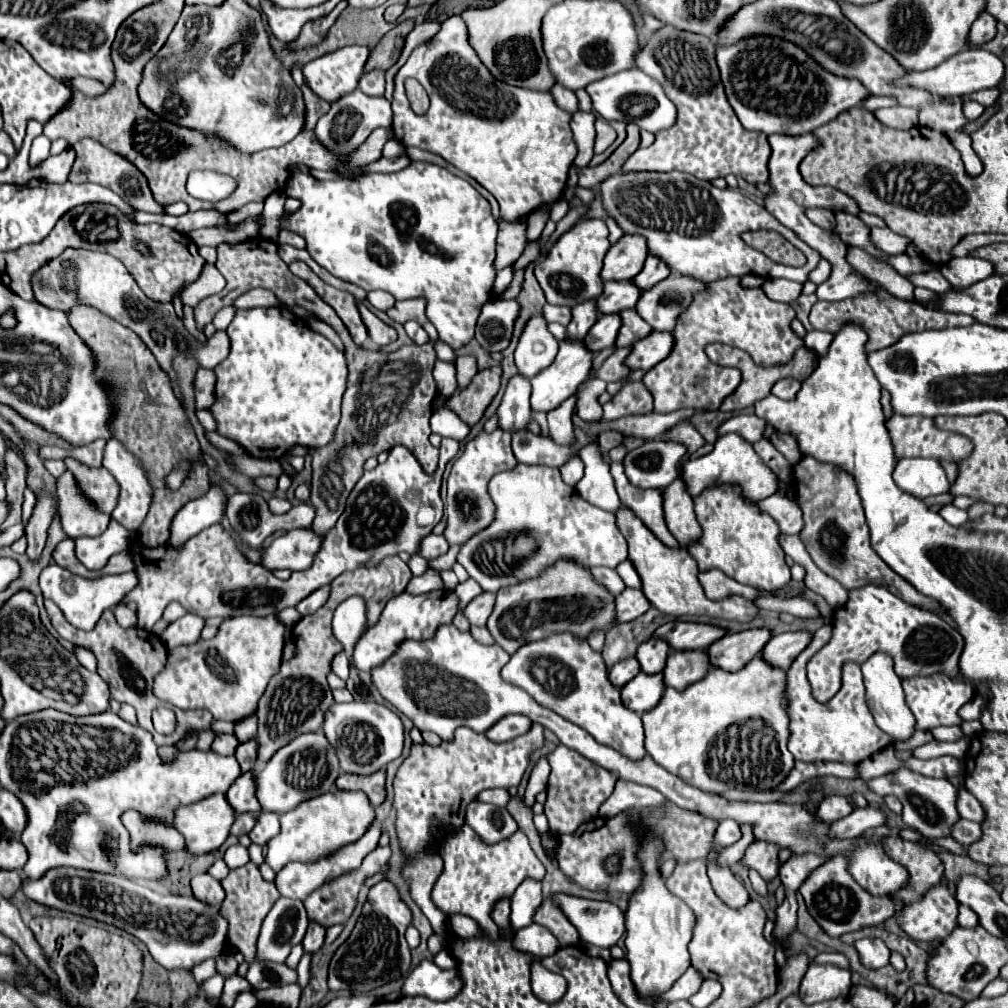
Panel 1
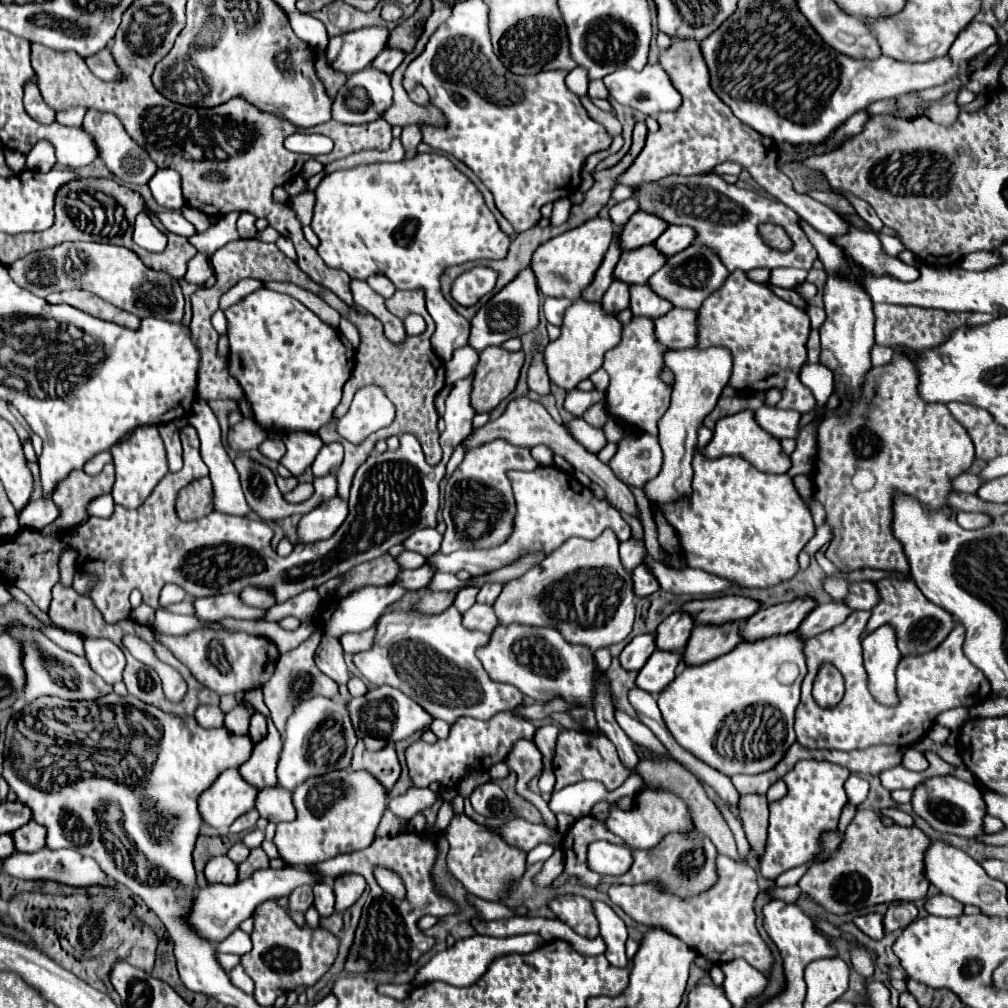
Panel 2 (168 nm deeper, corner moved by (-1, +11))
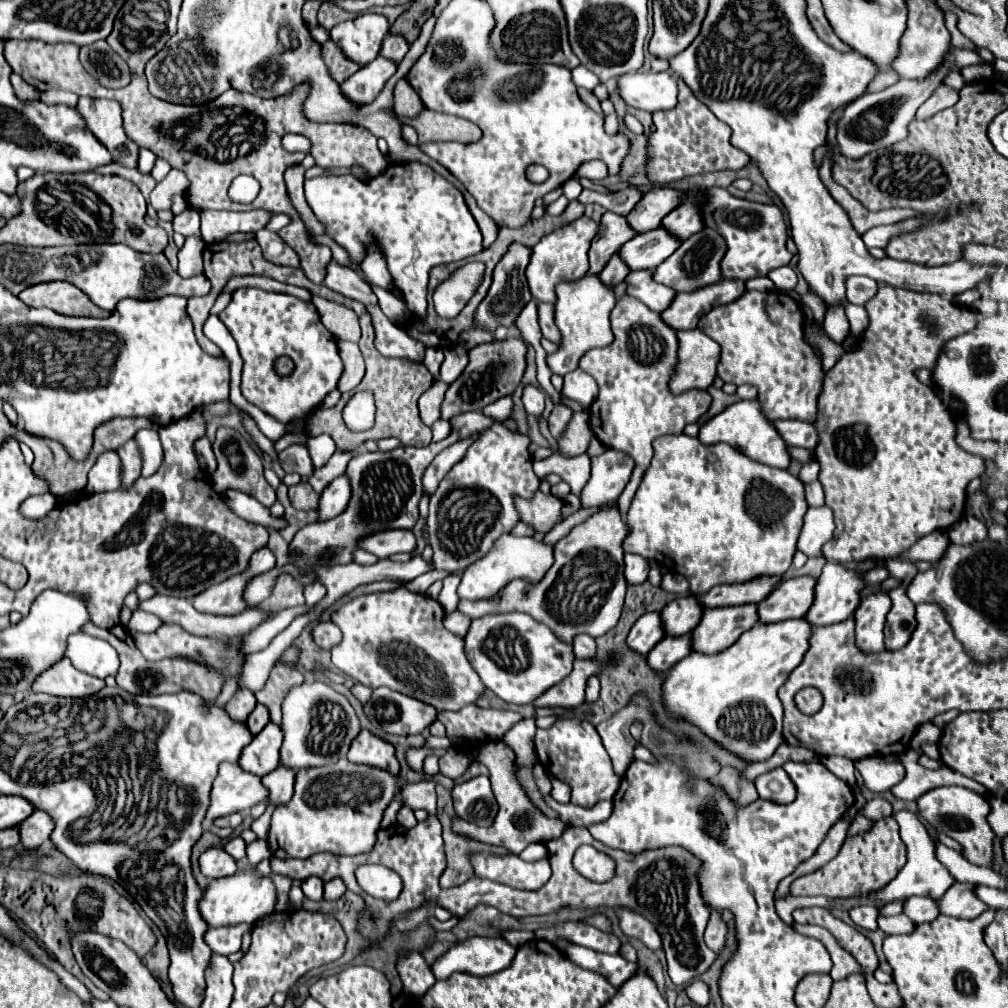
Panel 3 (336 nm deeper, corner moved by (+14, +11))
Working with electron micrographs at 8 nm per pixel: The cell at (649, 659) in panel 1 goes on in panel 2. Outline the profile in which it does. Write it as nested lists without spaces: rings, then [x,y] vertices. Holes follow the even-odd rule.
[[[681,610],[671,614],[657,628],[657,648],[671,650],[671,652],[683,650],[687,646],[693,626],[695,626],[695,620],[691,614],[681,612]]]

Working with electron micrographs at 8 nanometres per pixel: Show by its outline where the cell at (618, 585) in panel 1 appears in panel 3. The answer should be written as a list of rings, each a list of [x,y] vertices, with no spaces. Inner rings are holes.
[[[686,434],[658,438],[654,442],[652,464],[646,470],[626,516],[628,538],[624,538],[622,548],[628,554],[656,560],[666,570],[684,574],[694,594],[706,594],[720,584],[782,576],[792,564],[806,510],[804,486],[788,470],[752,462],[728,444],[704,446],[698,438]]]

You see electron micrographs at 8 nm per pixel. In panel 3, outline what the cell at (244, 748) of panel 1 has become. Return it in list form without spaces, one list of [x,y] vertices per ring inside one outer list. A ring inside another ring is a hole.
[[[258,704],[258,706],[252,710],[252,714],[248,716],[246,726],[248,726],[248,730],[250,730],[252,734],[258,734],[268,722],[270,722],[270,718],[268,718],[268,708],[262,706],[262,704]]]

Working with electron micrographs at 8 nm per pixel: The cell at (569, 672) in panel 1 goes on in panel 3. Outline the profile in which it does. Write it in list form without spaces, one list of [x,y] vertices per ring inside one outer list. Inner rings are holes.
[[[522,612],[476,618],[464,640],[468,662],[484,686],[510,704],[532,704],[542,692],[572,672],[572,646],[560,642],[548,626]]]

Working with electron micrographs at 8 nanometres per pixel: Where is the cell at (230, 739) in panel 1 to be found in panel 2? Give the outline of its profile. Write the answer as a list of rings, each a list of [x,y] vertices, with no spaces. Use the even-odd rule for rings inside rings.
[[[243,702],[239,706],[235,706],[231,712],[227,712],[225,716],[225,726],[229,730],[235,730],[237,734],[247,734],[249,730],[249,720],[255,714],[255,708],[249,702]]]

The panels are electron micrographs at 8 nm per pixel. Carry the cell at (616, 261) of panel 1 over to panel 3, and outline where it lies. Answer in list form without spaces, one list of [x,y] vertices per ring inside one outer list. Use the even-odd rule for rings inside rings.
[[[656,188],[652,192],[648,192],[636,206],[634,210],[626,216],[628,224],[638,232],[648,232],[656,226],[660,226],[662,218],[674,210],[680,204],[680,190],[674,188]]]

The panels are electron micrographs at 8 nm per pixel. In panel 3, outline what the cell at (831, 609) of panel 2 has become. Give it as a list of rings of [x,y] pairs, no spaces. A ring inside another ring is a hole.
[[[826,562],[822,576],[814,588],[814,604],[806,620],[812,626],[828,626],[852,616],[860,604],[860,590],[864,588],[858,572],[846,570],[834,562]]]

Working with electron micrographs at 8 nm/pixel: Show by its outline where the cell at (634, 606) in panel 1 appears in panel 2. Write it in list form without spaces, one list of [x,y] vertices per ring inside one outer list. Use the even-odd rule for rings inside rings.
[[[639,564],[633,570],[633,586],[635,586],[635,594],[637,596],[647,596],[647,594],[653,594],[655,590],[659,590],[659,582],[651,574],[647,564]]]

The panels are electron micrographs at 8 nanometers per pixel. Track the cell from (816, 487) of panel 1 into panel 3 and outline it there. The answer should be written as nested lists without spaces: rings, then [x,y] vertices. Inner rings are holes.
[[[880,286],[880,292],[866,304],[866,310],[870,326],[864,338],[856,342],[856,350],[844,354],[824,376],[814,422],[820,434],[814,450],[816,462],[822,468],[818,480],[824,488],[824,504],[834,512],[836,522],[834,538],[822,548],[828,562],[894,558],[922,536],[934,530],[946,530],[964,518],[966,486],[984,472],[984,460],[968,454],[954,442],[954,416],[944,402],[914,376],[916,368],[934,368],[946,340],[976,326],[974,312],[954,306],[940,294],[922,294],[894,286]],[[928,320],[936,324],[936,332],[928,328]]]

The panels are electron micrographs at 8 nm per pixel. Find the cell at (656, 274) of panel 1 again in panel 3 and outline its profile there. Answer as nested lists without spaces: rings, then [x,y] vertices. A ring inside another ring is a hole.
[[[690,200],[690,202],[680,204],[668,216],[664,216],[662,226],[668,226],[668,230],[672,230],[672,234],[676,234],[676,238],[680,238],[680,242],[684,238],[690,238],[692,234],[696,234],[698,230],[704,228],[704,224],[702,224],[702,202]]]

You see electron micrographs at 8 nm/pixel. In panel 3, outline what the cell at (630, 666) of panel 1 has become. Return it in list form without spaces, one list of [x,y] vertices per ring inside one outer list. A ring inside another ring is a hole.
[[[648,612],[632,626],[632,630],[626,638],[626,644],[630,650],[646,656],[662,638],[664,638],[664,630],[662,630],[662,622],[660,622],[660,614]]]

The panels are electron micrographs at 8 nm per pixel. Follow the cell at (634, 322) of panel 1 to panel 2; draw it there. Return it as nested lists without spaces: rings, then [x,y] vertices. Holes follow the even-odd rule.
[[[631,286],[631,310],[633,316],[649,316],[649,318],[659,318],[667,314],[673,308],[673,304],[659,294],[651,290],[651,286]]]

